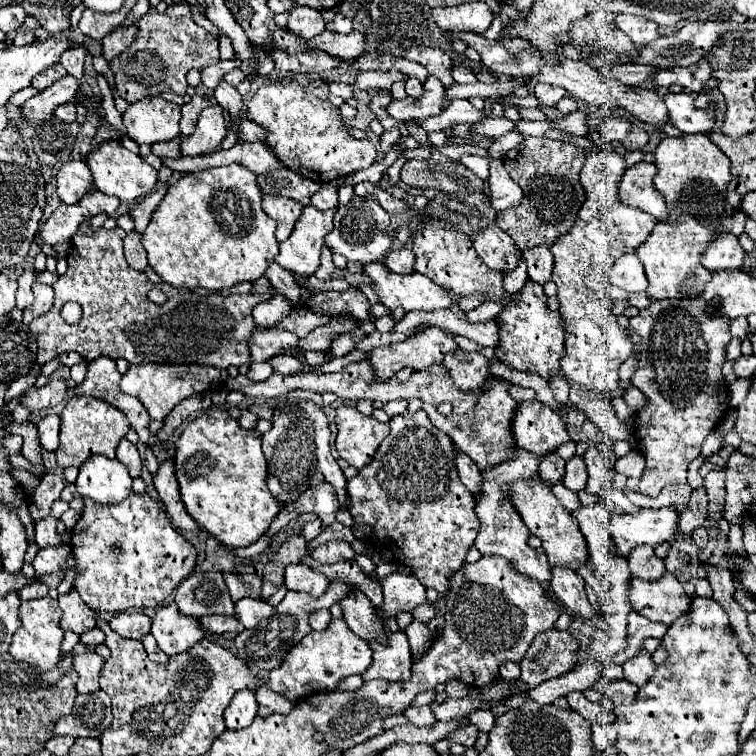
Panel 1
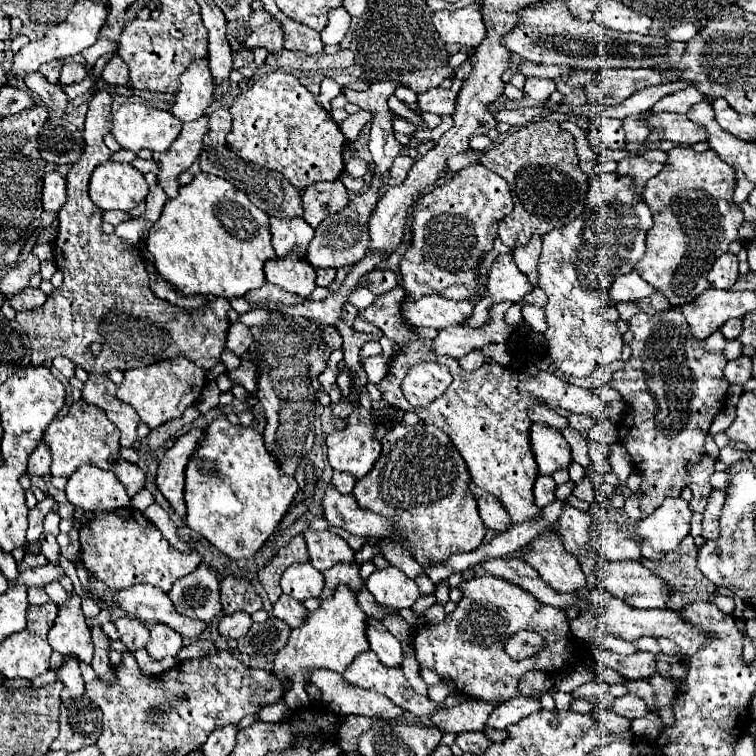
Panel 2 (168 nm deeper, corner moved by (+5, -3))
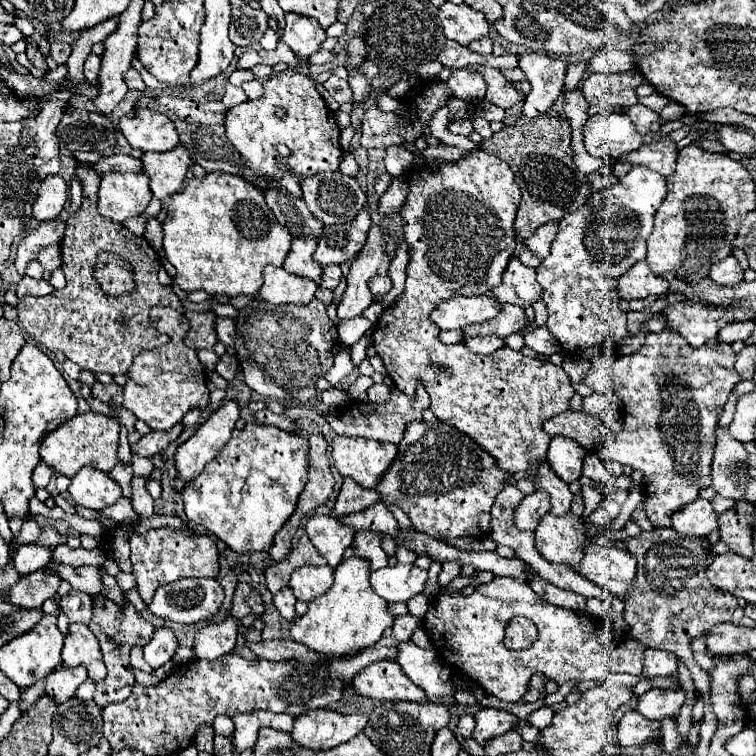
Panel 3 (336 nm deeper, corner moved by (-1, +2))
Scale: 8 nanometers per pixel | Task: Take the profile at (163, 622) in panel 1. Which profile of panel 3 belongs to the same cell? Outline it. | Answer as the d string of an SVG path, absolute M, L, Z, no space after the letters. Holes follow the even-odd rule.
M161 627L155 631L153 639L143 647L143 655L145 655L145 661L157 669L173 659L177 647L179 647L179 643L177 643L177 637L173 635L173 631L167 627Z

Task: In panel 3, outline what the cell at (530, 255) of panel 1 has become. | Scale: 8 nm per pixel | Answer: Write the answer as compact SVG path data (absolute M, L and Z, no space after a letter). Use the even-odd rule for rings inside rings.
M545 223L525 241L525 245L531 249L531 253L535 253L543 259L549 255L551 241L555 239L555 233L557 233L557 223Z

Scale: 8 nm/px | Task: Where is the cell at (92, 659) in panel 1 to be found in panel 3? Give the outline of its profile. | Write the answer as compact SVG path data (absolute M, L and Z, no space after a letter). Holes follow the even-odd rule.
M61 667L45 679L45 695L49 695L57 703L65 703L75 689L87 679L87 671L83 667Z

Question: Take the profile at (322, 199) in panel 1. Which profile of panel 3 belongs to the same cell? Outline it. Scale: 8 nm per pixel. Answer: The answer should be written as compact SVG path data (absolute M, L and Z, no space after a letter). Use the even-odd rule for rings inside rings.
M339 169L337 171L325 171L325 173L315 173L307 179L301 179L301 191L303 191L303 201L307 203L309 211L321 219L325 225L341 225L347 221L355 219L355 213L363 209L367 197L361 191L359 183L355 177L343 175Z

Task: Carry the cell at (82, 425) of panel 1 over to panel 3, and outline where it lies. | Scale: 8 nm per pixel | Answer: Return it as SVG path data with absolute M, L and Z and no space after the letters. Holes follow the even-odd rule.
M85 413L75 415L59 429L51 431L43 445L41 445L41 461L47 463L57 475L73 477L81 467L95 467L103 473L109 473L117 465L117 447L119 447L119 423L117 419L99 415L99 413Z

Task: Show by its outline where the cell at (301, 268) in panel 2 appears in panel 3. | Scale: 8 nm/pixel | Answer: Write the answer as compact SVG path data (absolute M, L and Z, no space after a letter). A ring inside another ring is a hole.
M267 265L263 269L263 287L259 297L271 305L307 305L315 297L317 285L305 277L295 277L283 267Z

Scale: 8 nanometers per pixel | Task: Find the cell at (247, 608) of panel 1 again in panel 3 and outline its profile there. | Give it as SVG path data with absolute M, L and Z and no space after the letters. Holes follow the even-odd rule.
M229 617L221 623L209 623L209 625L201 627L191 645L191 649L195 651L195 657L213 661L213 659L219 659L221 655L229 653L235 647L237 627L239 627L239 621L235 621L233 617Z

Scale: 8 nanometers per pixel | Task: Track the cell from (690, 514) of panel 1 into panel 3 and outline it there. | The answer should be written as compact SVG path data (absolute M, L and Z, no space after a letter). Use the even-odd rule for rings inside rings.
M717 429L717 447L713 455L713 489L721 497L743 499L751 475L747 471L747 451L727 429Z

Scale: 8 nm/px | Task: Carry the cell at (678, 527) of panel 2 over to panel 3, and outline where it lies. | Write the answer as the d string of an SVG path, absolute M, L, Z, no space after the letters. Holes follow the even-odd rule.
M697 499L697 501L689 503L687 507L683 507L681 511L677 511L673 515L673 529L679 533L695 533L699 537L707 537L711 531L717 531L717 513L715 513L711 501Z

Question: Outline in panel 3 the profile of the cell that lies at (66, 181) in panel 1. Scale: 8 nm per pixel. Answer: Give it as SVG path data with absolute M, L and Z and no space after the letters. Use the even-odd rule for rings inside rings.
M59 175L47 177L39 185L39 193L33 205L33 217L37 221L55 219L67 203L67 185Z

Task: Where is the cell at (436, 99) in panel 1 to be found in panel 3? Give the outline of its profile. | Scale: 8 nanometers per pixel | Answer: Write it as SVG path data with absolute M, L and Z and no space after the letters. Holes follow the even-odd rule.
M469 67L463 69L451 69L451 77L447 81L447 85L451 87L453 95L465 101L473 101L473 99L485 99L485 79L481 73L471 71Z

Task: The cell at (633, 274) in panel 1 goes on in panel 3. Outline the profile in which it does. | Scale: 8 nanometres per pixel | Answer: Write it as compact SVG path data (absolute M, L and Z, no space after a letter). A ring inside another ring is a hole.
M639 261L633 265L623 277L619 277L619 295L625 301L633 299L645 299L649 295L665 295L669 289L667 281L651 273L649 265L645 261Z

